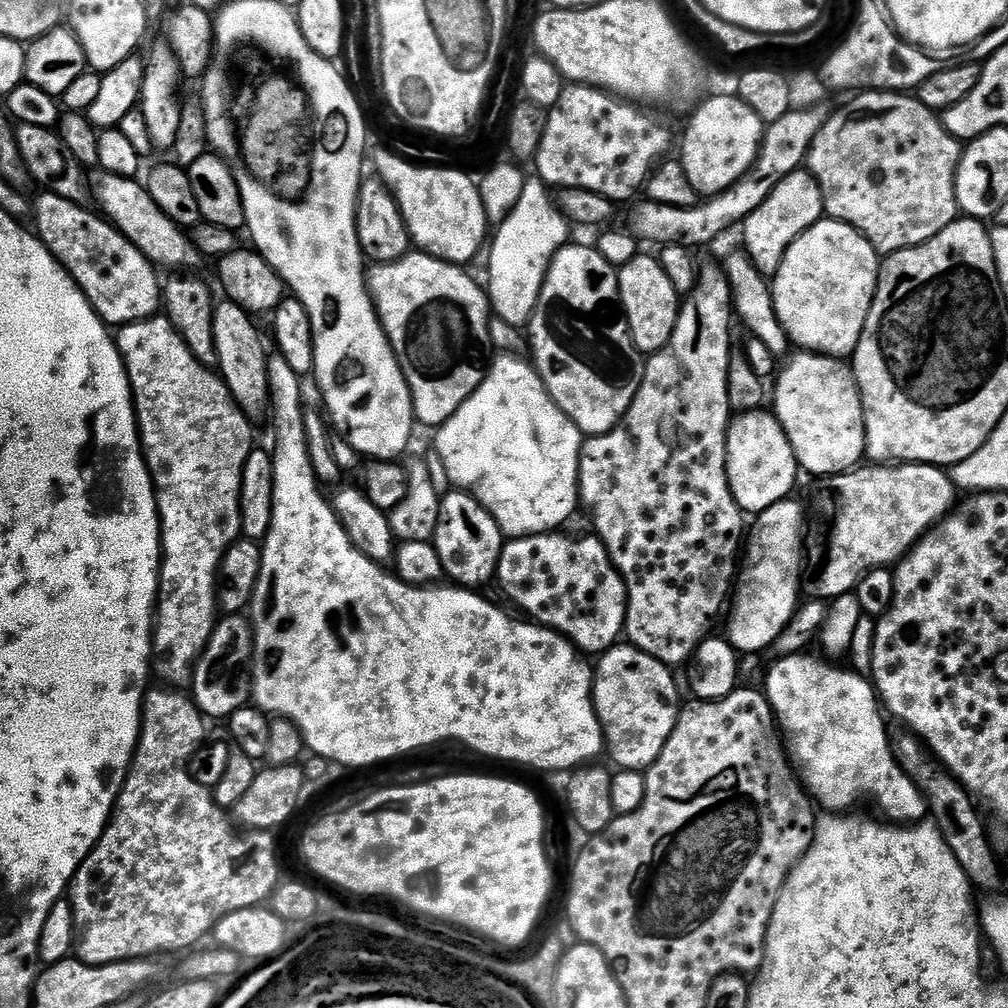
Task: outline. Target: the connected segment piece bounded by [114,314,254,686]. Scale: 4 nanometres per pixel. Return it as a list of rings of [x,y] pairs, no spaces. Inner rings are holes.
[[[157,314],[149,320],[139,320],[133,324],[125,324],[115,333],[116,349],[124,359],[128,371],[128,381],[132,384],[132,399],[136,406],[136,422],[140,430],[140,443],[144,450],[144,458],[148,462],[148,472],[152,476],[152,484],[156,487],[156,509],[160,512],[160,534],[162,537],[162,563],[160,566],[160,595],[158,607],[154,617],[154,656],[157,661],[164,663],[164,672],[173,680],[173,685],[188,686],[192,682],[192,673],[196,670],[196,663],[206,650],[212,637],[212,631],[218,623],[218,573],[220,563],[226,550],[241,535],[240,531],[240,491],[242,490],[242,470],[246,466],[246,458],[250,458],[254,447],[252,441],[253,421],[245,416],[244,411],[236,405],[232,391],[213,369],[207,368],[186,346],[167,315]]]

